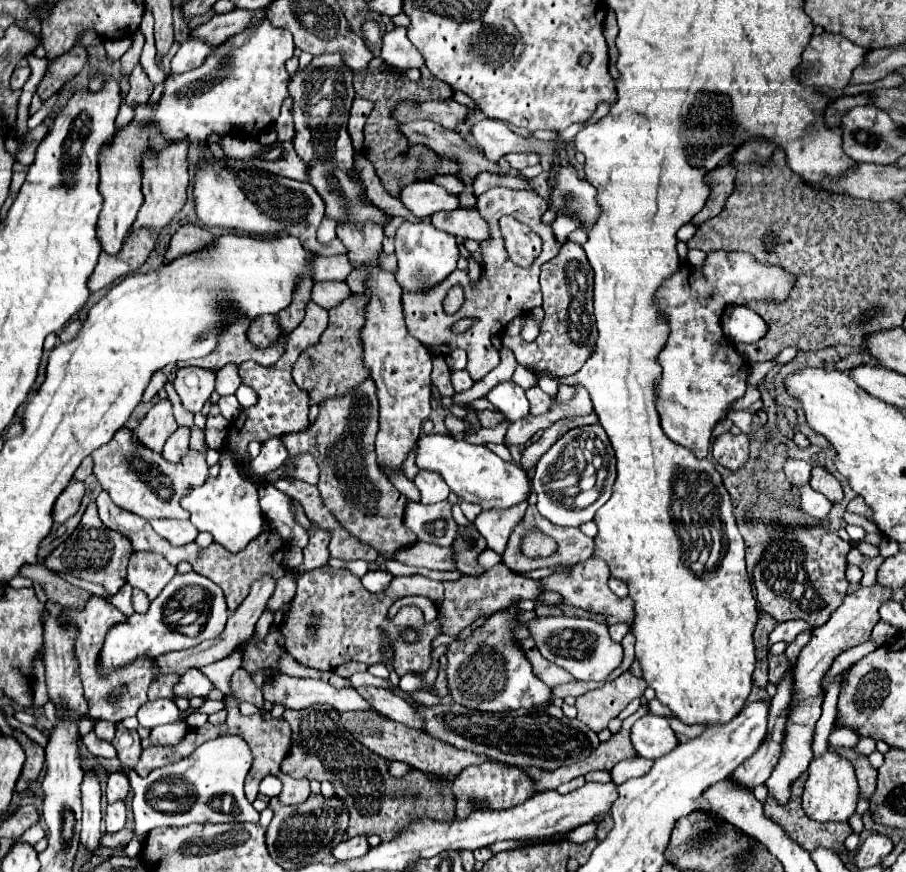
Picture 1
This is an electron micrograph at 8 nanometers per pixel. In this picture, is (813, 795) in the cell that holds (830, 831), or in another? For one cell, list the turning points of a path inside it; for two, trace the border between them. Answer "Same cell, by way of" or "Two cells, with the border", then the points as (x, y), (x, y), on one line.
Two cells, with the border (807, 771), (808, 780), (806, 780), (801, 797), (804, 812), (818, 822), (848, 823)

